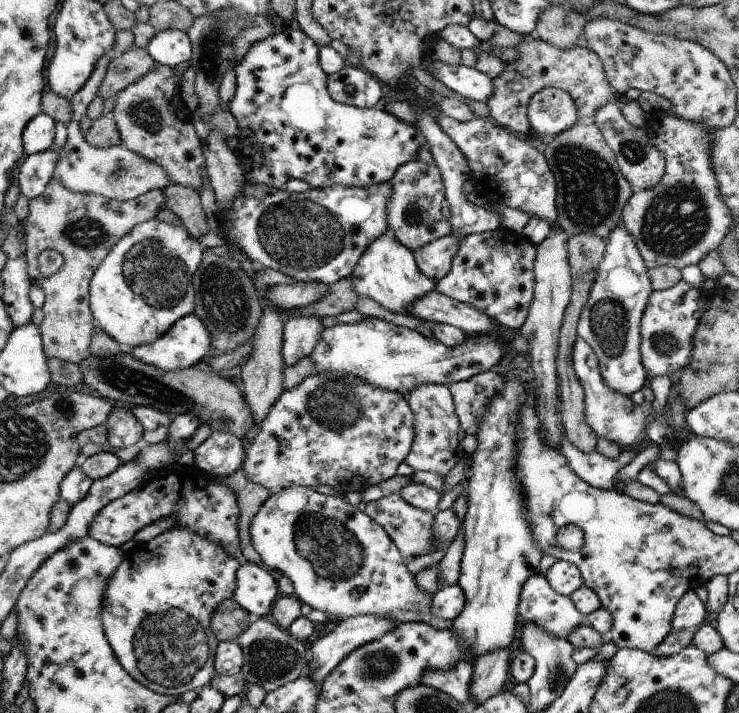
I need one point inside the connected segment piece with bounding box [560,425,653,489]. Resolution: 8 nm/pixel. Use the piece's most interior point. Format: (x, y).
(599, 471)

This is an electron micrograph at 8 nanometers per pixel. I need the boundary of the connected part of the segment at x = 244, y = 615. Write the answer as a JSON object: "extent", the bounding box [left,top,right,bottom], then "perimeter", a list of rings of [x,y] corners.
{"extent":[210,598,250,641],"perimeter":[[[228,598],[214,610],[210,620],[214,636],[222,641],[235,641],[248,629],[250,624],[248,611],[234,599]]]}

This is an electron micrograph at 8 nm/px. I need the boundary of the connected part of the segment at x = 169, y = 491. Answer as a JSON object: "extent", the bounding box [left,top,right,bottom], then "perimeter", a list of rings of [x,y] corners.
{"extent":[88,464,242,554],"perimeter":[[[176,464],[171,467],[163,468],[157,472],[155,476],[151,476],[144,480],[140,485],[128,491],[128,494],[112,500],[110,504],[106,504],[98,514],[94,514],[88,535],[97,539],[98,542],[106,543],[110,546],[120,547],[122,544],[134,538],[135,534],[144,527],[154,524],[168,517],[175,517],[175,523],[172,529],[186,528],[192,534],[198,534],[210,542],[221,543],[222,548],[228,551],[228,554],[242,554],[242,546],[238,534],[238,516],[240,509],[238,508],[238,499],[236,493],[227,487],[224,483],[217,482],[217,478],[225,479],[226,476],[210,476],[202,470],[190,468],[188,466]]]}

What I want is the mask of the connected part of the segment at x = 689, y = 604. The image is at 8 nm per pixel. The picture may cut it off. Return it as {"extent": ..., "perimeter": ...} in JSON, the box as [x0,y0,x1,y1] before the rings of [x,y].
{"extent":[672,590,706,631],"perimeter":[[[689,590],[676,604],[672,619],[672,631],[690,628],[697,630],[706,618],[706,605],[693,590]]]}

